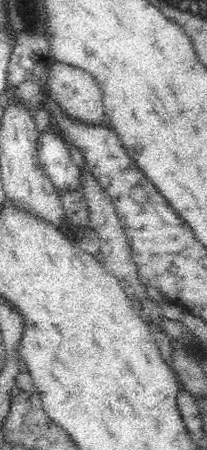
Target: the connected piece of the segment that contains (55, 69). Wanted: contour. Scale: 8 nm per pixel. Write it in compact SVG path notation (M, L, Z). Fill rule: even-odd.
M53 61L47 68L42 69L42 75L45 80L45 89L59 104L66 117L69 117L71 121L86 125L104 125L106 112L102 91L97 80L90 73L59 61Z

